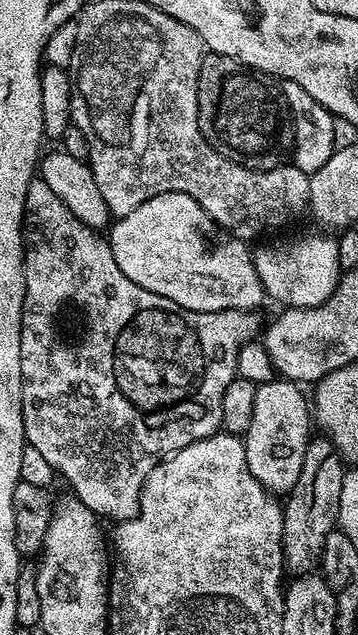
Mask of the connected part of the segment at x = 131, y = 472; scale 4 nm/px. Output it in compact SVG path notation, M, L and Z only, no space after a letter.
M35 176L28 184L26 193L26 215L22 218L24 235L24 265L26 268L26 291L22 305L22 331L20 332L20 372L22 373L22 419L26 444L44 456L54 470L55 475L62 476L71 486L75 497L78 497L99 519L111 518L111 523L126 522L138 515L142 486L146 477L154 471L159 462L175 454L177 450L188 448L188 444L199 442L222 430L220 407L224 401L224 392L228 384L237 375L236 360L240 356L240 348L244 344L255 341L264 326L264 318L254 310L221 310L220 312L192 312L188 308L180 308L172 300L164 296L156 296L156 292L148 292L148 288L140 288L140 284L132 284L124 272L116 265L116 256L112 256L109 241L99 231L88 228L72 212L68 212L68 204Z

